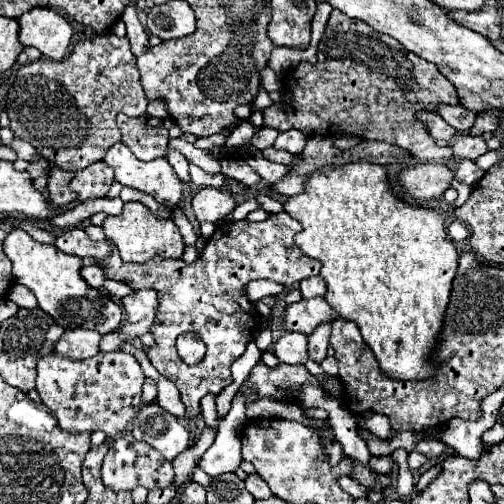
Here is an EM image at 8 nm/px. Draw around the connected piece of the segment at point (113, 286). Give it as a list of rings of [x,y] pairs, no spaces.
[[[106,280],[102,288],[104,288],[110,296],[114,296],[114,298],[124,298],[124,296],[128,296],[128,294],[132,292],[124,282],[116,282],[116,280]]]

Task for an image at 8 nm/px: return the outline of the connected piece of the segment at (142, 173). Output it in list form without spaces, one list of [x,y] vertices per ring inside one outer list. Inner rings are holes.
[[[118,142],[118,144],[114,144],[114,146],[108,150],[104,162],[114,168],[114,172],[116,172],[116,182],[120,182],[122,186],[130,186],[130,188],[142,190],[142,192],[154,196],[156,202],[166,204],[166,206],[172,208],[172,210],[180,204],[184,184],[182,184],[182,180],[178,180],[174,168],[170,168],[170,164],[168,164],[166,158],[156,158],[156,160],[150,160],[150,162],[142,162],[142,160],[138,160],[122,142]]]

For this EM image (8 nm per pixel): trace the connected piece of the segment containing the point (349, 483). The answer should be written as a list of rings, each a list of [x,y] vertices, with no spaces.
[[[344,476],[344,478],[338,478],[338,484],[342,484],[342,488],[352,496],[352,498],[360,498],[366,494],[366,490],[356,482],[352,480],[350,476]]]

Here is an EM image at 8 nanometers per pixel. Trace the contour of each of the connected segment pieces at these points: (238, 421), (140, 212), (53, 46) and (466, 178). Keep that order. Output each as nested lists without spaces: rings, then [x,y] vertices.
[[[238,392],[234,402],[232,402],[232,410],[220,422],[214,444],[200,458],[198,466],[212,478],[220,476],[224,472],[234,472],[242,462],[240,437],[242,435],[242,424],[246,422],[245,404],[246,396],[242,392]]]
[[[128,202],[122,208],[120,216],[106,216],[102,222],[104,234],[118,246],[118,252],[124,262],[148,262],[154,256],[162,258],[182,258],[184,240],[178,226],[172,220],[158,218],[140,202]]]
[[[32,8],[20,16],[20,42],[38,48],[50,60],[62,60],[70,40],[70,22],[52,8]]]
[[[468,160],[458,161],[458,166],[456,166],[456,178],[458,180],[462,180],[470,186],[476,186],[482,176],[484,176],[484,172],[474,162],[468,162]]]

